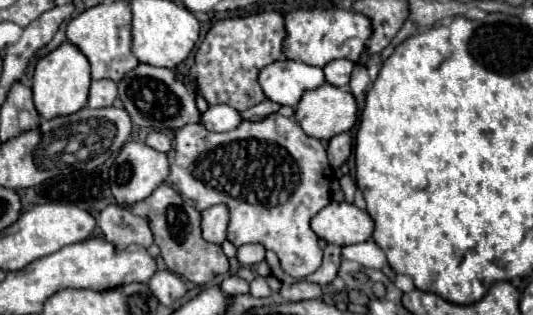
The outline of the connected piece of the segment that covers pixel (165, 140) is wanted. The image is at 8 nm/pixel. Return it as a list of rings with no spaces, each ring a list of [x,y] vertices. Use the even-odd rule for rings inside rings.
[[[151,132],[145,142],[147,142],[147,146],[151,146],[159,152],[169,152],[171,150],[171,138],[163,132]]]

